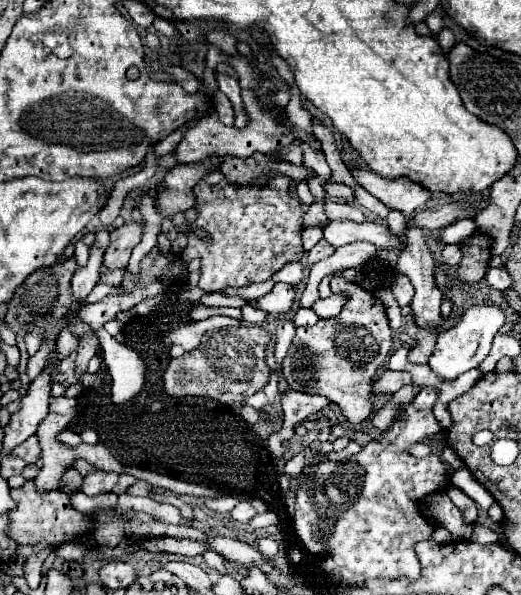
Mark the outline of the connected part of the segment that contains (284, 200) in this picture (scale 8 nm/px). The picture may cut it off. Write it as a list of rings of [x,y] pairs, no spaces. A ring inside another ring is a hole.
[[[277,175],[267,187],[233,187],[225,179],[215,187],[205,181],[195,187],[195,209],[199,211],[195,223],[191,223],[187,231],[185,213],[179,213],[173,217],[173,225],[181,227],[189,237],[189,245],[181,257],[201,259],[199,287],[203,291],[245,287],[249,283],[267,281],[287,263],[303,259],[301,215],[305,213],[305,207],[289,195],[289,185],[289,179]],[[193,227],[203,227],[211,241],[197,239],[193,235]]]

